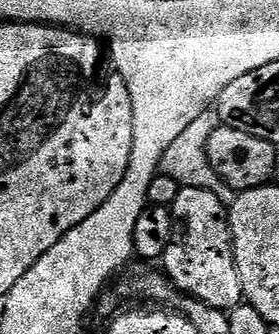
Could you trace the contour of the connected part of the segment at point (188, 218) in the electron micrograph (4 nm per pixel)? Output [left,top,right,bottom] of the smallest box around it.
[163,185,243,311]

